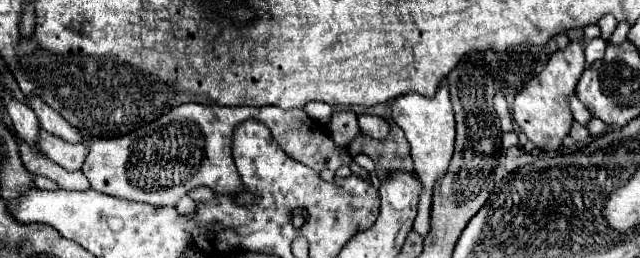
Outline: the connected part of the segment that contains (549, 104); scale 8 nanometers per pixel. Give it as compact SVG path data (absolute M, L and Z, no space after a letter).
M569 41L565 49L557 49L545 69L531 79L513 101L513 121L521 127L521 131L527 135L529 141L535 143L535 147L543 151L557 151L561 147L561 141L565 135L569 135L573 115L569 109L567 97L575 91L575 85L585 71L585 45L581 41Z

